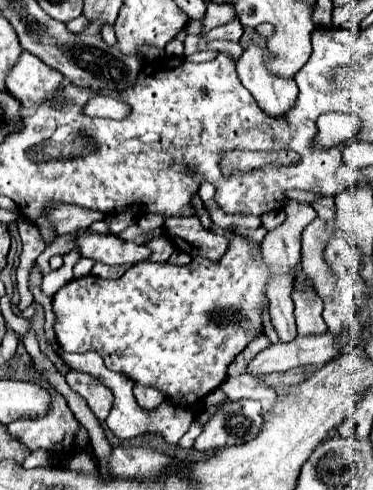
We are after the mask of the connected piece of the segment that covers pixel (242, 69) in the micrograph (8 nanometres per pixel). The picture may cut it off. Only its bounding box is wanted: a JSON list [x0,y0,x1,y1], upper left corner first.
[236,43,298,117]

